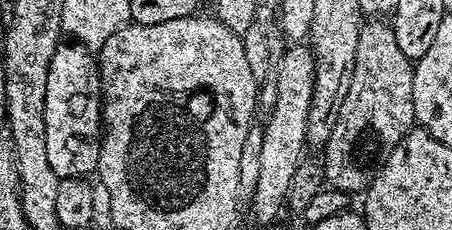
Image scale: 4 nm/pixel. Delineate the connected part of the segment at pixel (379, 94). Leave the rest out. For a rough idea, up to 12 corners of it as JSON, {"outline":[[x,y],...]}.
{"outline":[[359,28],[321,151],[326,186],[366,192],[415,126],[412,60]]}

